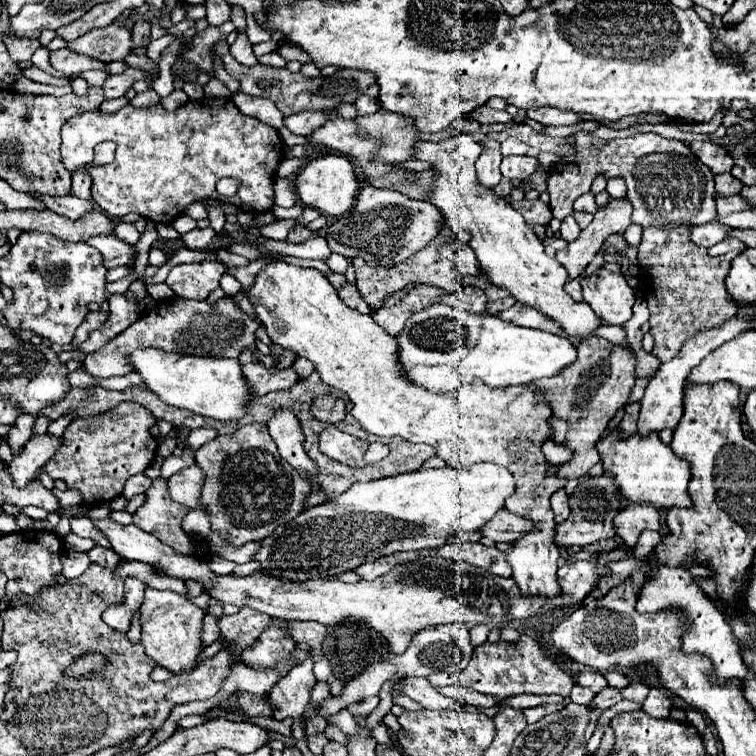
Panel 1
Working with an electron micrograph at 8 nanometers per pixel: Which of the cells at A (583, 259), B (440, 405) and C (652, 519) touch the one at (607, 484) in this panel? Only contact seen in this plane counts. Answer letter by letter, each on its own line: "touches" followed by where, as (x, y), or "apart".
A: apart
B: touches (553, 537)
C: touches (614, 517)

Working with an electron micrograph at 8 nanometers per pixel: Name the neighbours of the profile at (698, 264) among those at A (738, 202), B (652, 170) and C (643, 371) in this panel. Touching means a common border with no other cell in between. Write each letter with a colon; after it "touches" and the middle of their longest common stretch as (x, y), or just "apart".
A: apart
B: touches (667, 228)
C: touches (657, 356)

